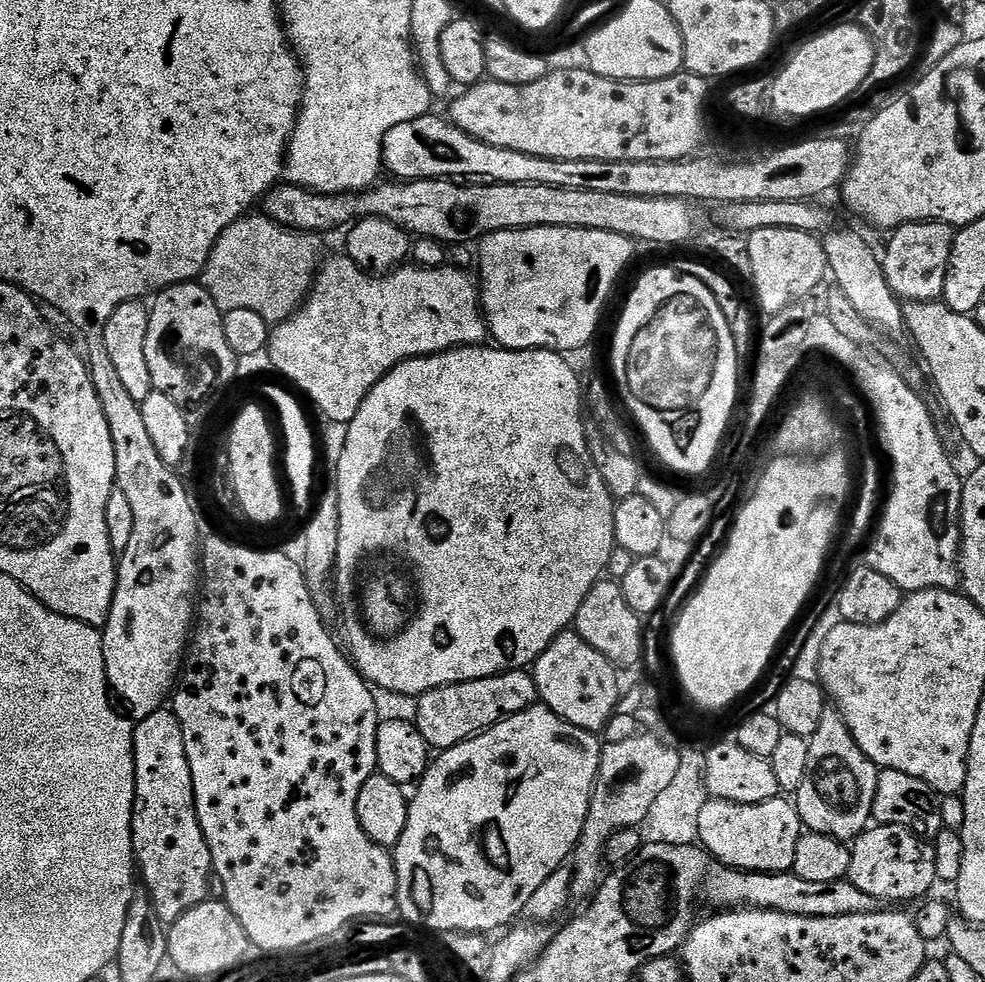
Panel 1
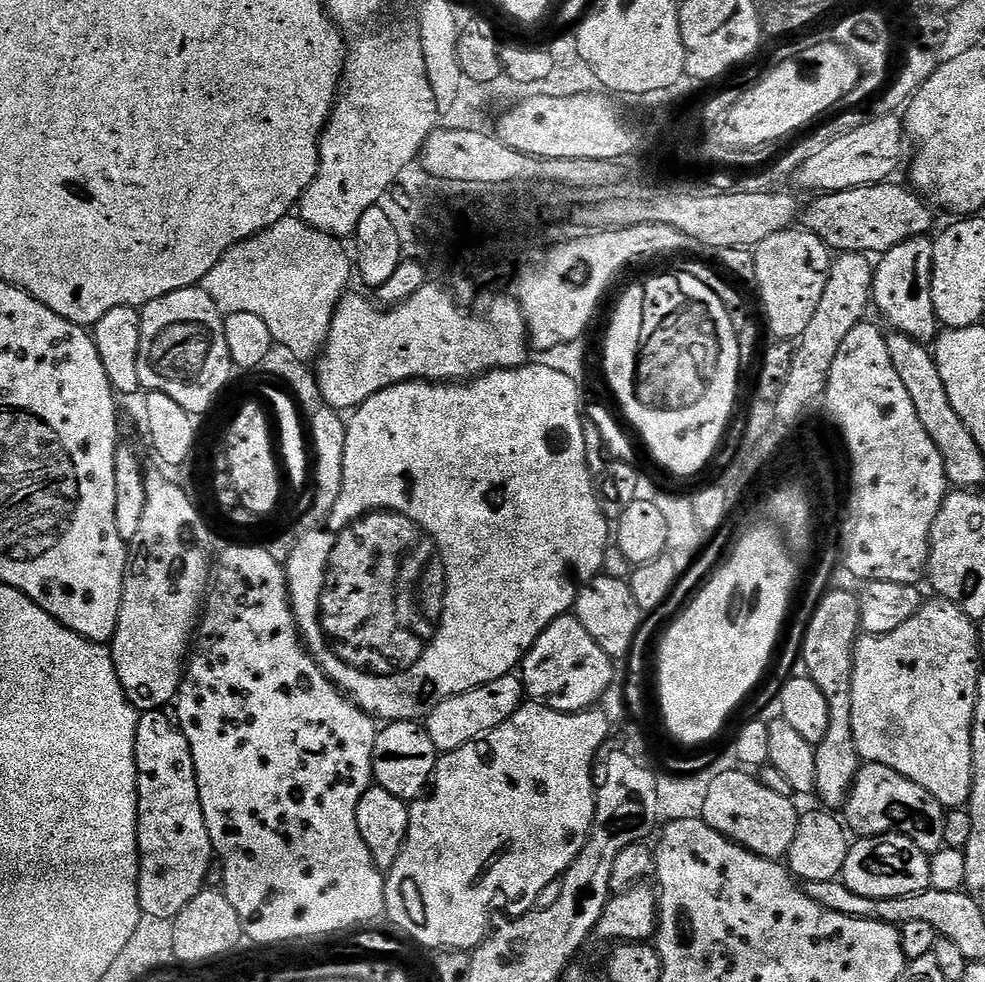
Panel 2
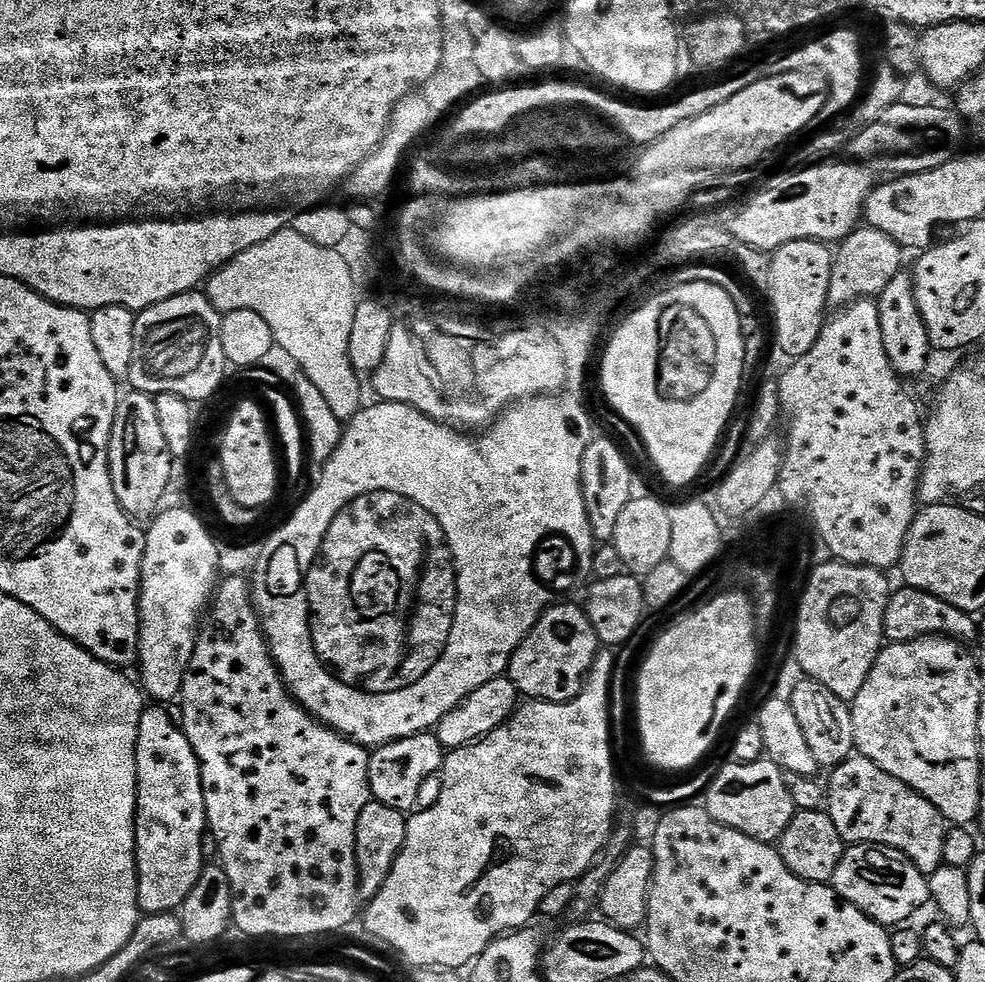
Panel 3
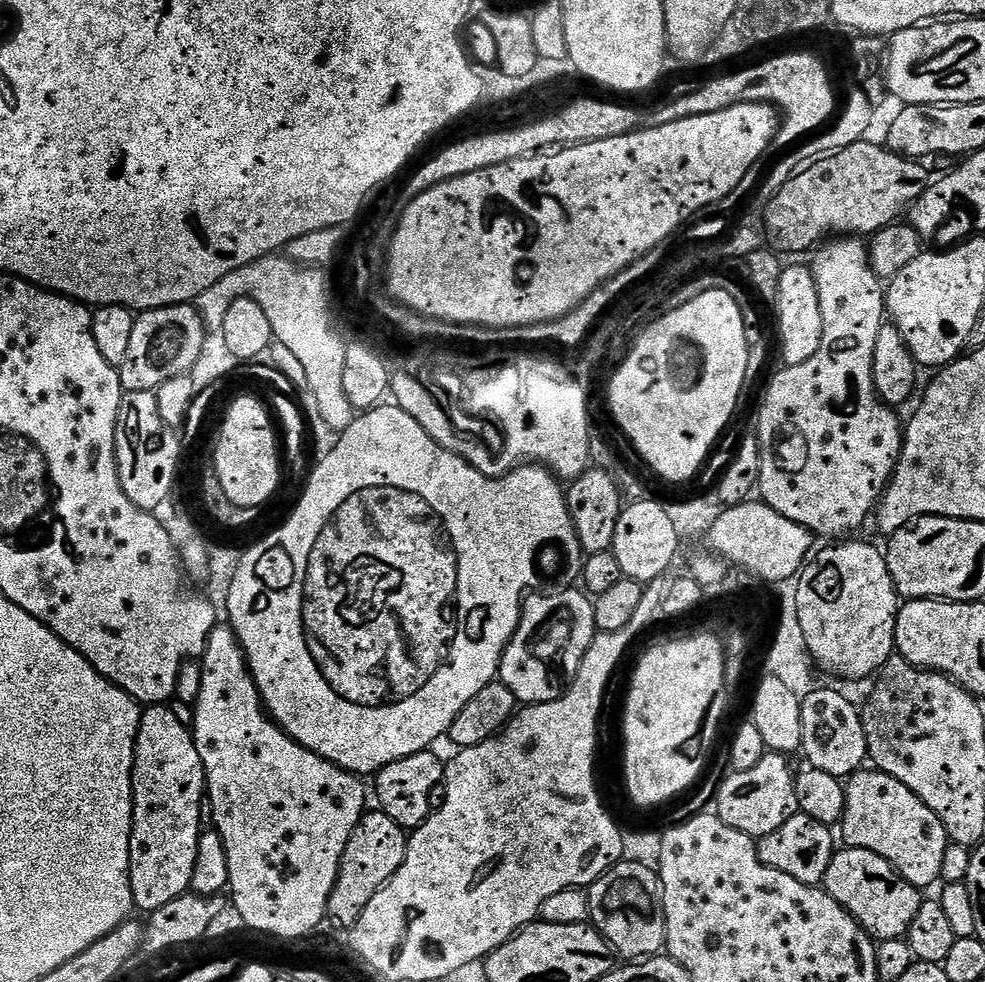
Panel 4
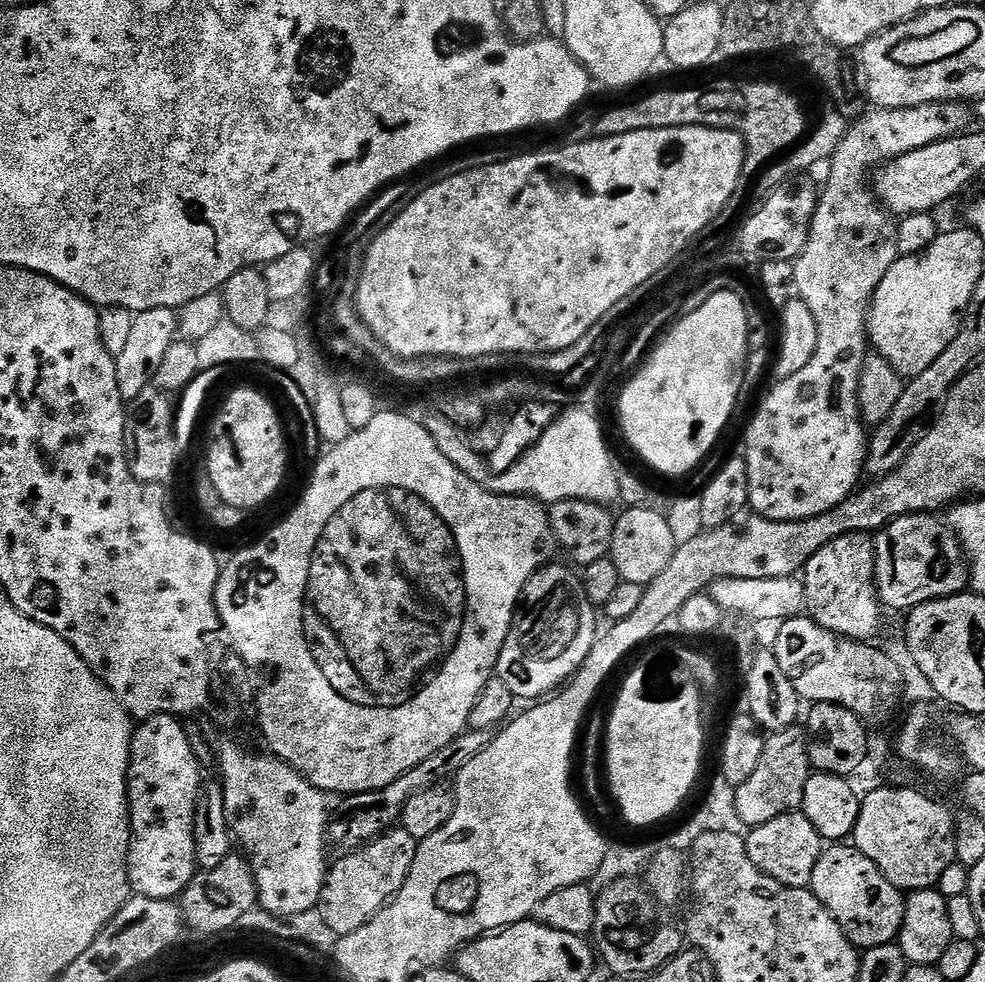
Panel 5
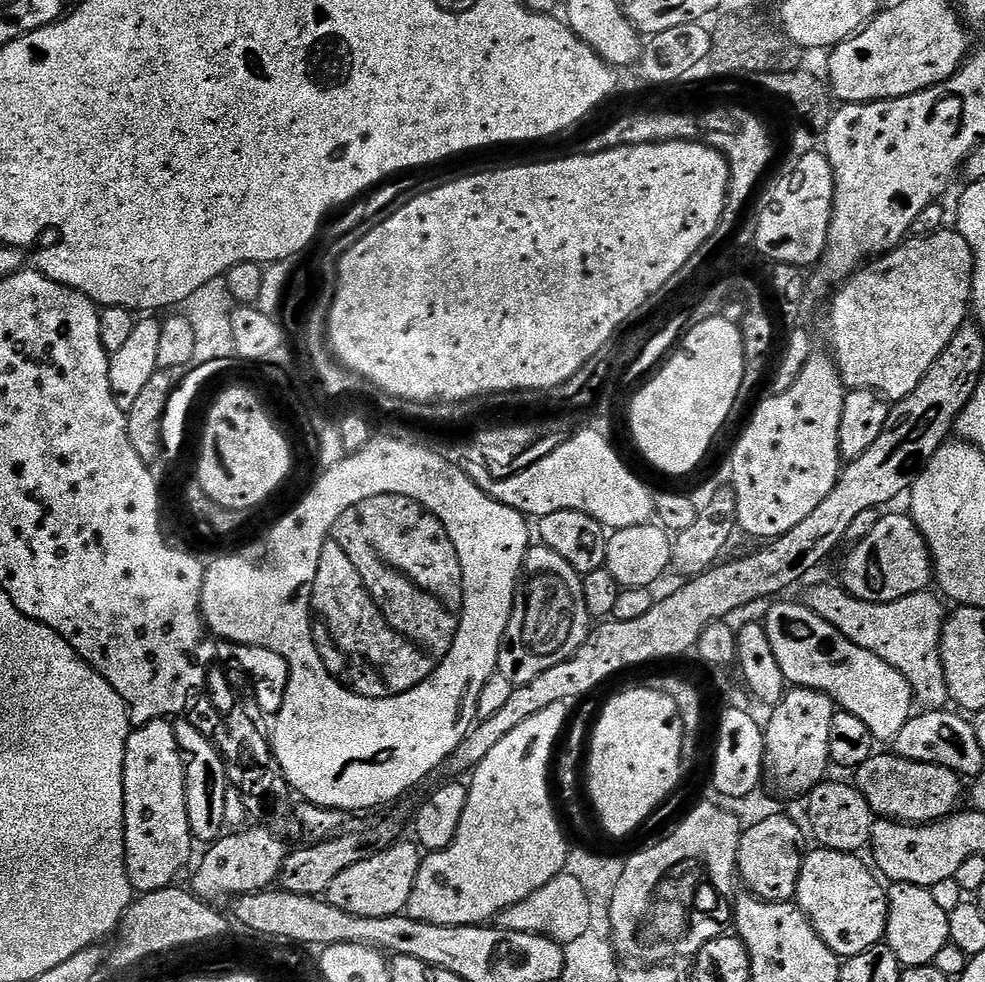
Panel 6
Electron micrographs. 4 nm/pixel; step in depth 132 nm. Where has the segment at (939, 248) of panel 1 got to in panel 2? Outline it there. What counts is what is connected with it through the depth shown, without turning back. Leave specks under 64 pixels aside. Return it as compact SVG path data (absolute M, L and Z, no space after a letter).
M927 235L898 242L875 261L871 303L888 319L889 329L906 334L920 344L931 345L938 335L938 321L932 301L934 243Z

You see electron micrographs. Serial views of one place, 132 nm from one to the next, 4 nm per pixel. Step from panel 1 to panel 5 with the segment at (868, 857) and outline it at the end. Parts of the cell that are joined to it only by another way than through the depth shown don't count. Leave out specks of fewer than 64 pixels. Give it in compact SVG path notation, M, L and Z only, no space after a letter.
M828 846L814 866L810 890L822 906L842 926L846 938L857 950L893 943L900 935L905 893L895 888L882 870L854 846Z

